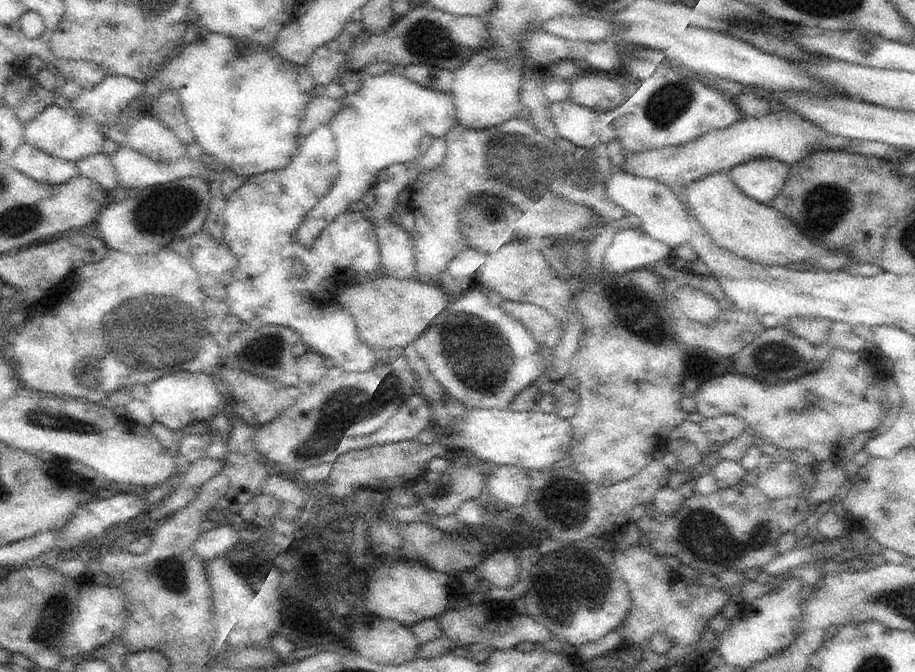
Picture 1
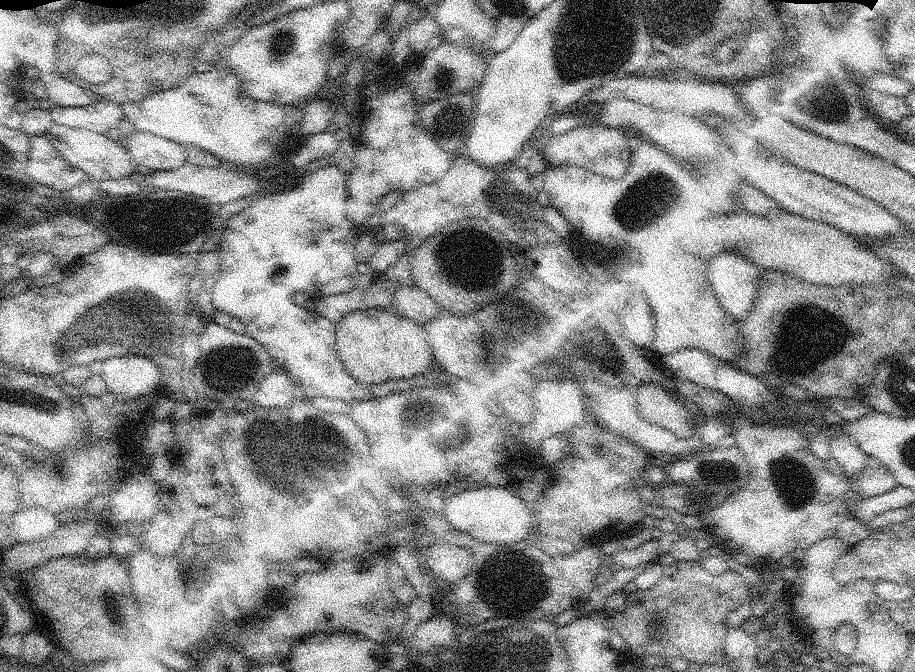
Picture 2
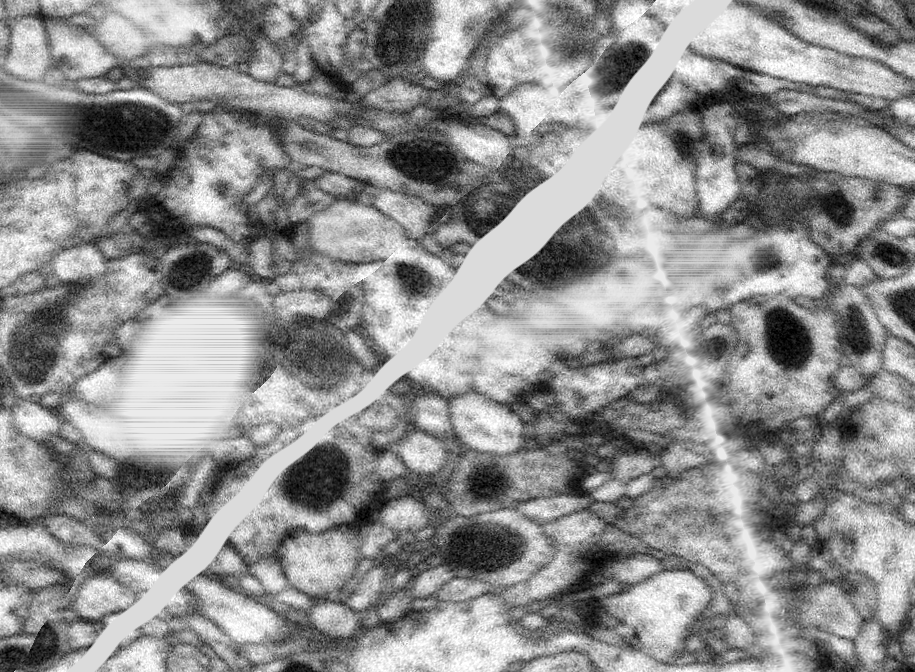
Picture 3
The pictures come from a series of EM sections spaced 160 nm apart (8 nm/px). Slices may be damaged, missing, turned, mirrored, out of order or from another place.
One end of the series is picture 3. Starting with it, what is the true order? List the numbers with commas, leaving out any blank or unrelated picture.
3, 2, 1

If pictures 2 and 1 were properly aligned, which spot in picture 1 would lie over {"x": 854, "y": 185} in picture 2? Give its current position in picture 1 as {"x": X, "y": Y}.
{"x": 867, "y": 70}

